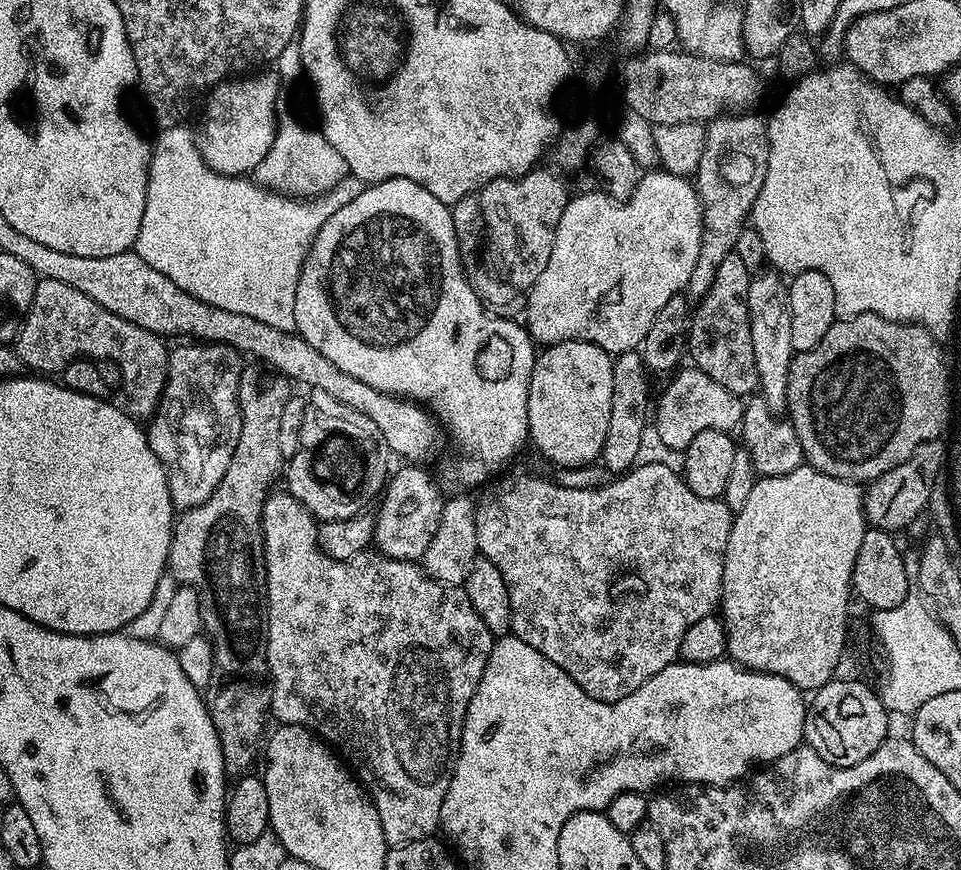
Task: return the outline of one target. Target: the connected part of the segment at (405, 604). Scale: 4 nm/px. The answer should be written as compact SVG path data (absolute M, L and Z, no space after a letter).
M273 490L268 493L266 502L264 503L264 513L260 519L262 526L262 534L264 535L264 565L266 566L266 586L268 587L268 672L270 679L270 691L272 693L272 706L270 709L273 717L277 716L280 724L297 724L303 728L311 729L321 740L327 742L343 759L346 761L347 767L351 769L357 780L360 781L365 792L372 798L372 804L378 810L378 818L382 822L382 834L386 838L389 848L397 848L398 846L406 846L410 842L418 842L426 840L437 835L440 828L440 811L442 810L442 802L446 798L446 790L452 781L452 769L456 763L458 749L460 747L460 739L462 738L462 730L464 729L464 719L466 718L466 710L470 706L470 698L474 698L474 694L478 690L478 682L482 682L482 674L486 670L486 662L492 653L494 637L492 631L486 626L486 622L482 622L482 618L478 618L478 614L474 610L474 606L470 606L470 598L465 594L463 587L449 586L441 584L439 580L435 580L433 576L428 575L419 563L410 560L392 560L389 556L379 554L361 555L354 560L335 560L326 555L320 548L320 534L318 531L318 521L310 510L306 510L306 506L302 506L302 502L298 502L298 498L294 498L287 490Z

